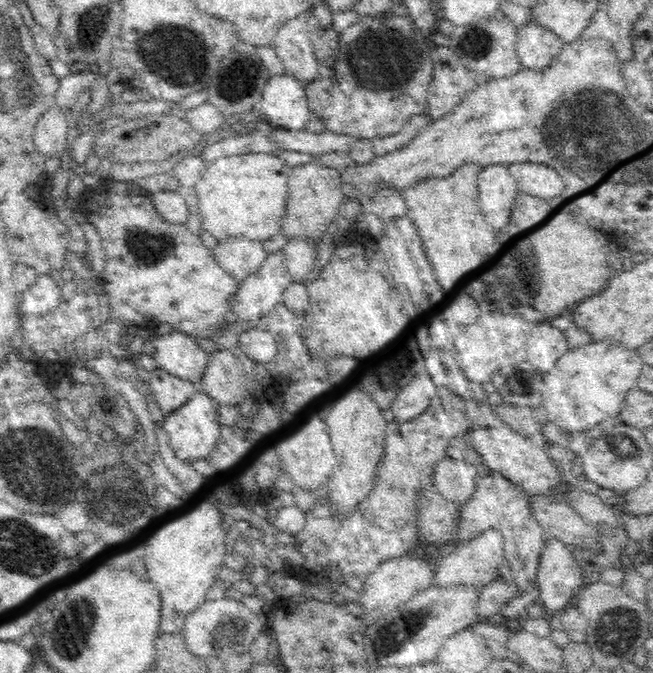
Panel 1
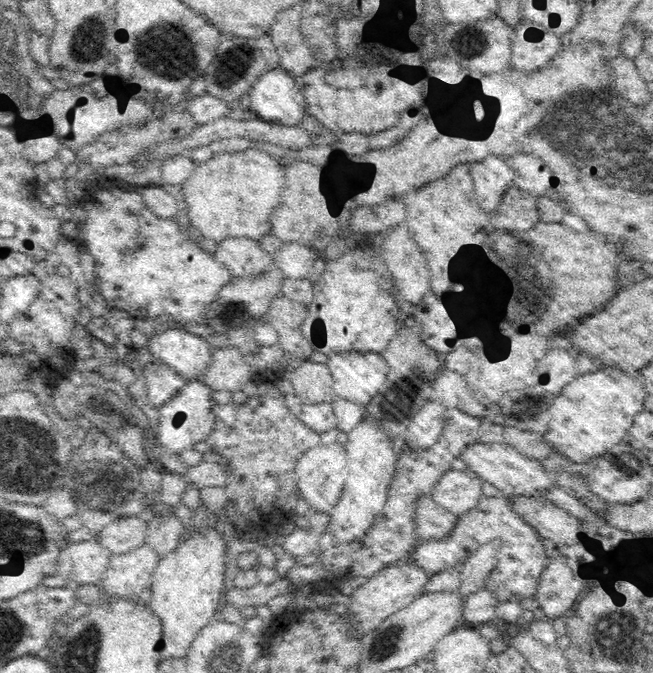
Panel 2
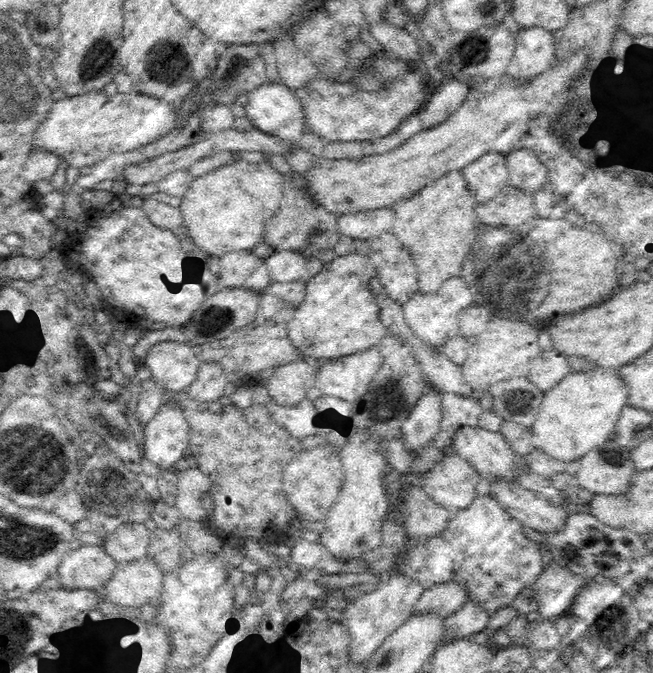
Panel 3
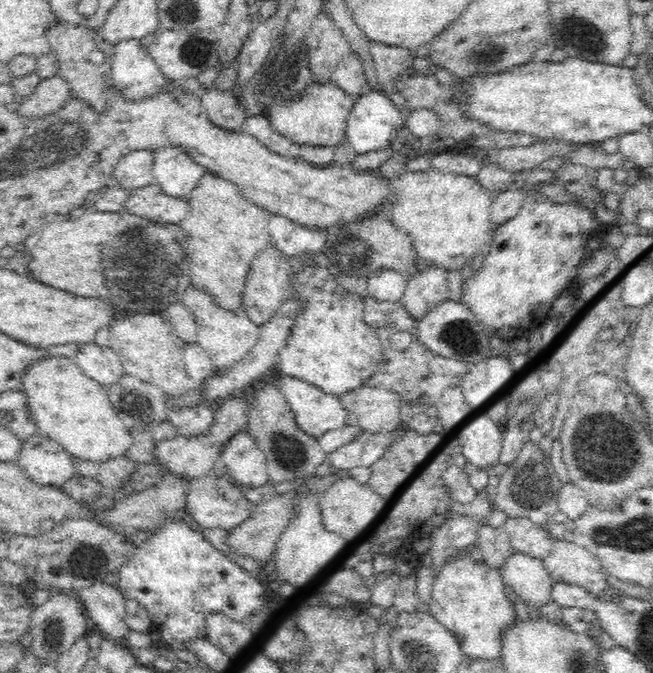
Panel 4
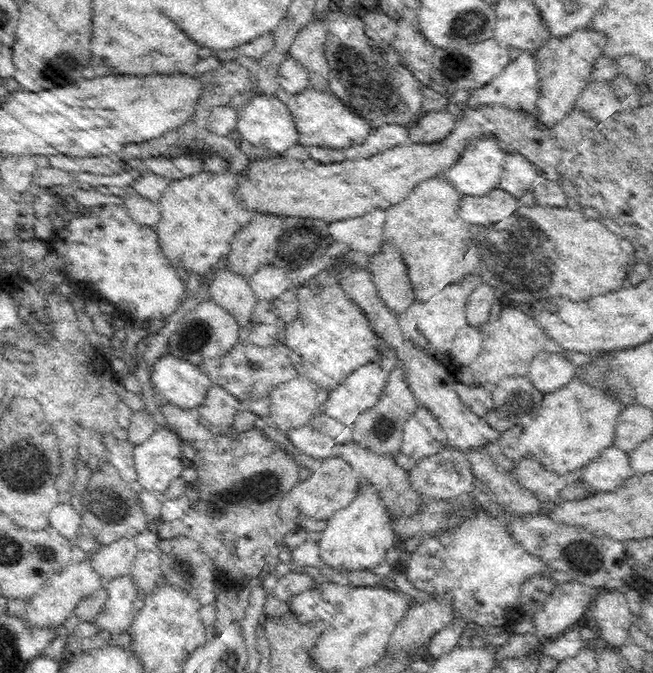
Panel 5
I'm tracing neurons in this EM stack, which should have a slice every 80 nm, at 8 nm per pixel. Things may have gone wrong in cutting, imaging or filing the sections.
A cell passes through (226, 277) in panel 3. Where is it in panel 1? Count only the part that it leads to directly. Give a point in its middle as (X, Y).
(242, 256)

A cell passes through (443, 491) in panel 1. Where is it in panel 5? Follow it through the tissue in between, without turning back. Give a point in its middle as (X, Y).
(448, 475)

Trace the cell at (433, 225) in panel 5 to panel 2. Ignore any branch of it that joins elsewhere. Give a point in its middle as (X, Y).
(452, 229)

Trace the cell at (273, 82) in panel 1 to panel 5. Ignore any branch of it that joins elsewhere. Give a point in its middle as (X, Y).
(263, 121)

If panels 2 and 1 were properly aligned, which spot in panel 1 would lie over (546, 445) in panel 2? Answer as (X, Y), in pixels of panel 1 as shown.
(534, 425)

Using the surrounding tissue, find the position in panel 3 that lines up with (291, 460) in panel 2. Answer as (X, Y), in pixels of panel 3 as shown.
(276, 462)

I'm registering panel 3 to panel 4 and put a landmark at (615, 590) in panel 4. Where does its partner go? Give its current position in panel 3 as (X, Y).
(44, 593)

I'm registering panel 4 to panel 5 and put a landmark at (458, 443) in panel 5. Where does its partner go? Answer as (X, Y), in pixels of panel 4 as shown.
(208, 465)

